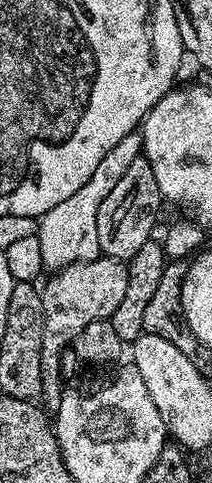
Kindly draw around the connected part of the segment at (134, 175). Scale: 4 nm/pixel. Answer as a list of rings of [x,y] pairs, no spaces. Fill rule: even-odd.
[[[139,156],[128,164],[128,172],[120,176],[120,181],[112,187],[112,192],[104,196],[104,204],[100,204],[100,212],[96,212],[96,236],[100,236],[100,248],[107,258],[129,260],[144,248],[144,244],[155,237],[154,225],[158,222],[158,213],[164,207],[164,199],[160,192],[160,184],[156,184],[156,176],[145,156]]]

